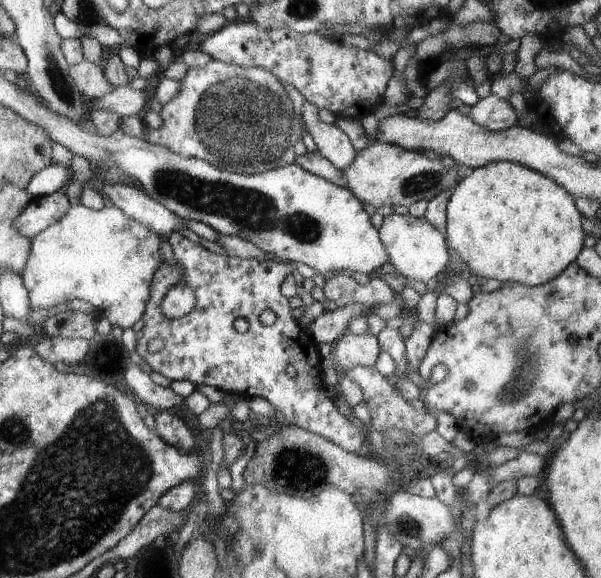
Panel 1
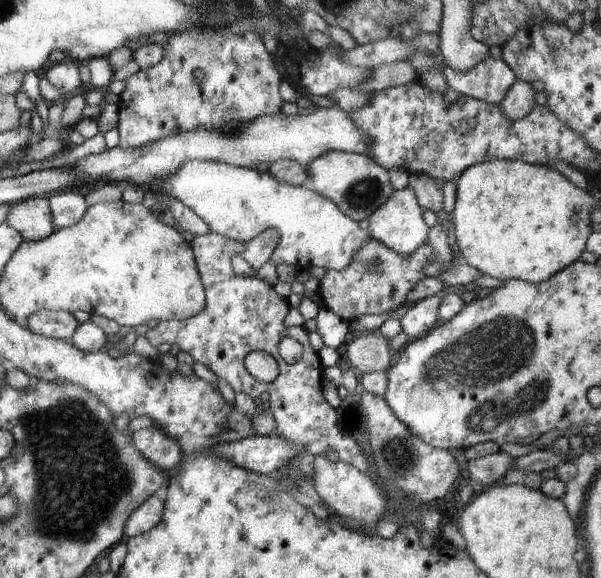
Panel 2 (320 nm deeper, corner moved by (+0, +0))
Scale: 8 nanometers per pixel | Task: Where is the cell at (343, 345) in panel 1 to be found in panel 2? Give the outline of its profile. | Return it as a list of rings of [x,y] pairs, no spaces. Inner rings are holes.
[[[365,332],[349,339],[343,347],[347,361],[358,375],[384,372],[393,365],[390,343],[382,335]]]

